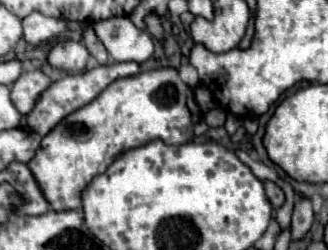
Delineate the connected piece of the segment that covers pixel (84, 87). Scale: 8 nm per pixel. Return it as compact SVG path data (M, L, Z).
M114 62L114 64L104 64L104 66L98 66L98 68L92 68L92 70L84 70L80 74L68 74L68 76L62 76L58 80L54 80L36 100L34 108L26 114L26 126L30 130L36 130L40 136L46 136L64 116L68 116L70 112L86 106L88 102L92 102L110 82L118 80L118 78L124 78L124 76L132 76L132 74L138 74L140 72L140 66L136 62Z

